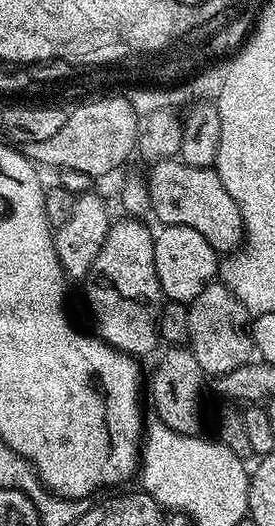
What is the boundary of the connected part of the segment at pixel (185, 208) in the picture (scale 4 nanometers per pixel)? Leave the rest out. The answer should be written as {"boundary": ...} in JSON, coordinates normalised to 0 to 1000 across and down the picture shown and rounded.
{"boundary":[[[662,302],[571,306],[545,319],[527,335],[535,375],[549,380],[549,405],[582,430],[702,432],[702,439],[731,439],[760,454],[800,485],[836,485],[880,468],[891,452],[876,401],[847,386],[847,371],[818,363],[818,348],[804,348],[778,319],[691,314]]]}

